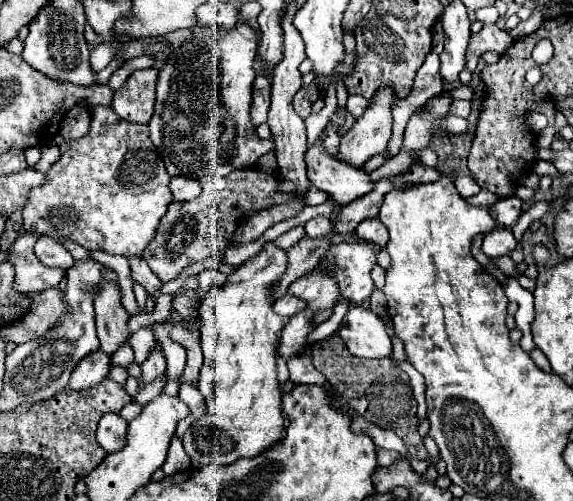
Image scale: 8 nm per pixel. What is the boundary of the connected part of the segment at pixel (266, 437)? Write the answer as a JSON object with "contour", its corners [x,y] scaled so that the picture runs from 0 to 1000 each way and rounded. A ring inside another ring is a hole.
{"contour":[[[462,481],[449,509],[410,533],[389,569],[368,577],[351,597],[347,633],[358,721],[344,772],[358,796],[358,828],[330,852],[319,872],[319,892],[337,932],[400,928],[421,912],[445,912],[494,868],[494,804],[483,760],[480,689],[497,645],[490,629],[476,625],[476,573],[497,537],[501,501],[476,481]],[[351,852],[361,852],[368,876],[382,888],[379,904],[344,900],[340,872]]]}

